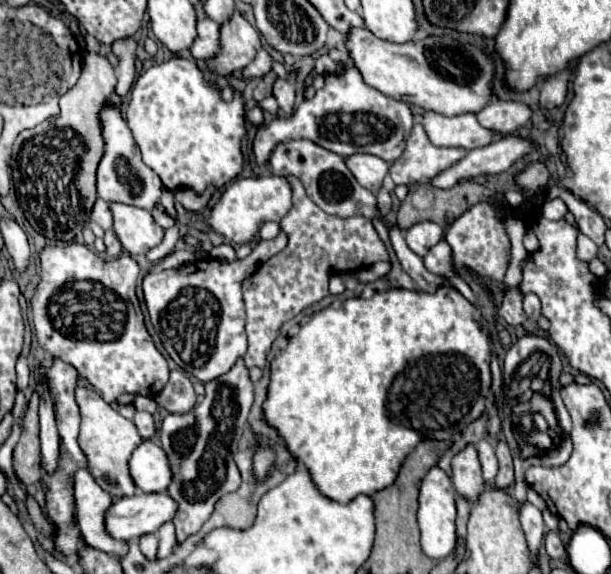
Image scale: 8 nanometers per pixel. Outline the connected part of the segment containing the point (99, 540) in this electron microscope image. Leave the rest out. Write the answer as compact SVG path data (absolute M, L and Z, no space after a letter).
M88 469L74 473L74 499L76 499L76 521L84 541L104 553L124 555L126 541L110 539L104 531L104 511L110 507L112 497L94 483Z

